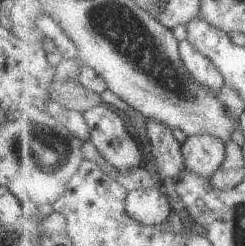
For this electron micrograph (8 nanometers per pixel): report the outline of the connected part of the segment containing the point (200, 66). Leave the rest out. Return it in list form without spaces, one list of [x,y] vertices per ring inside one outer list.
[[[186,39],[181,42],[181,56],[185,61],[186,68],[190,70],[190,74],[204,86],[208,86],[212,92],[221,94],[226,86],[224,74],[218,70],[216,64],[204,56],[202,52]]]

